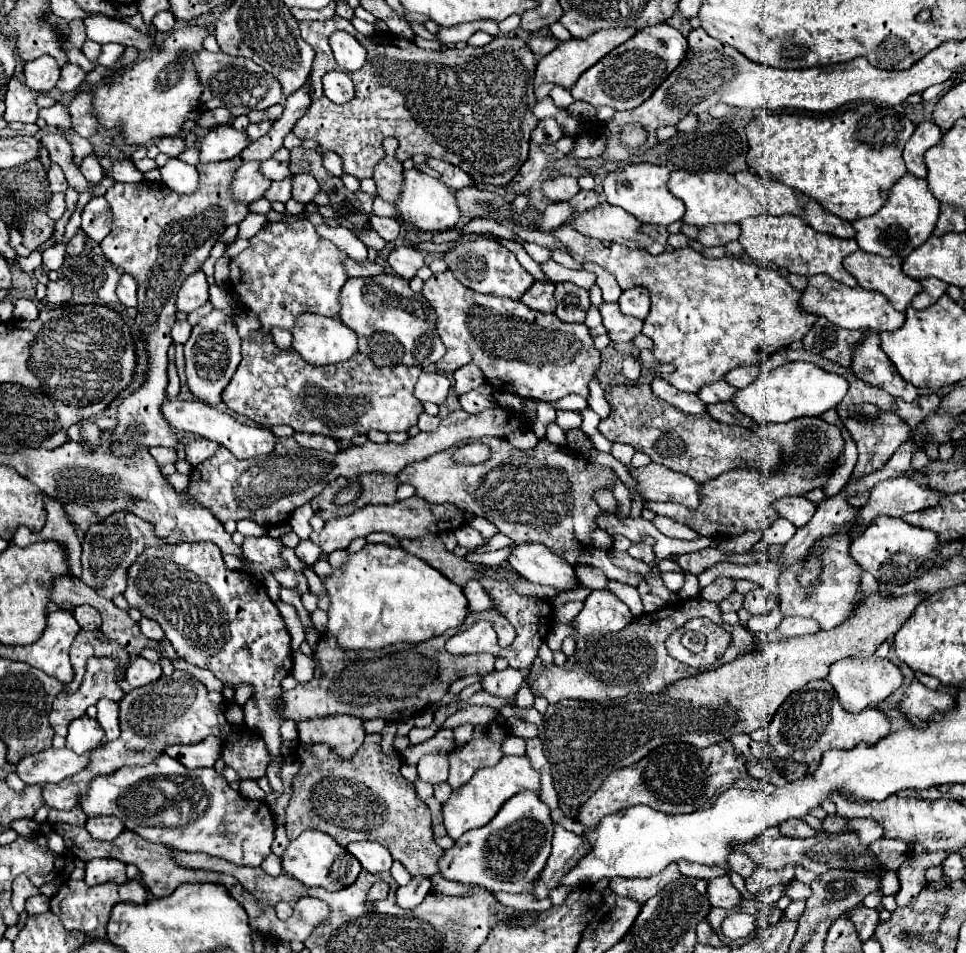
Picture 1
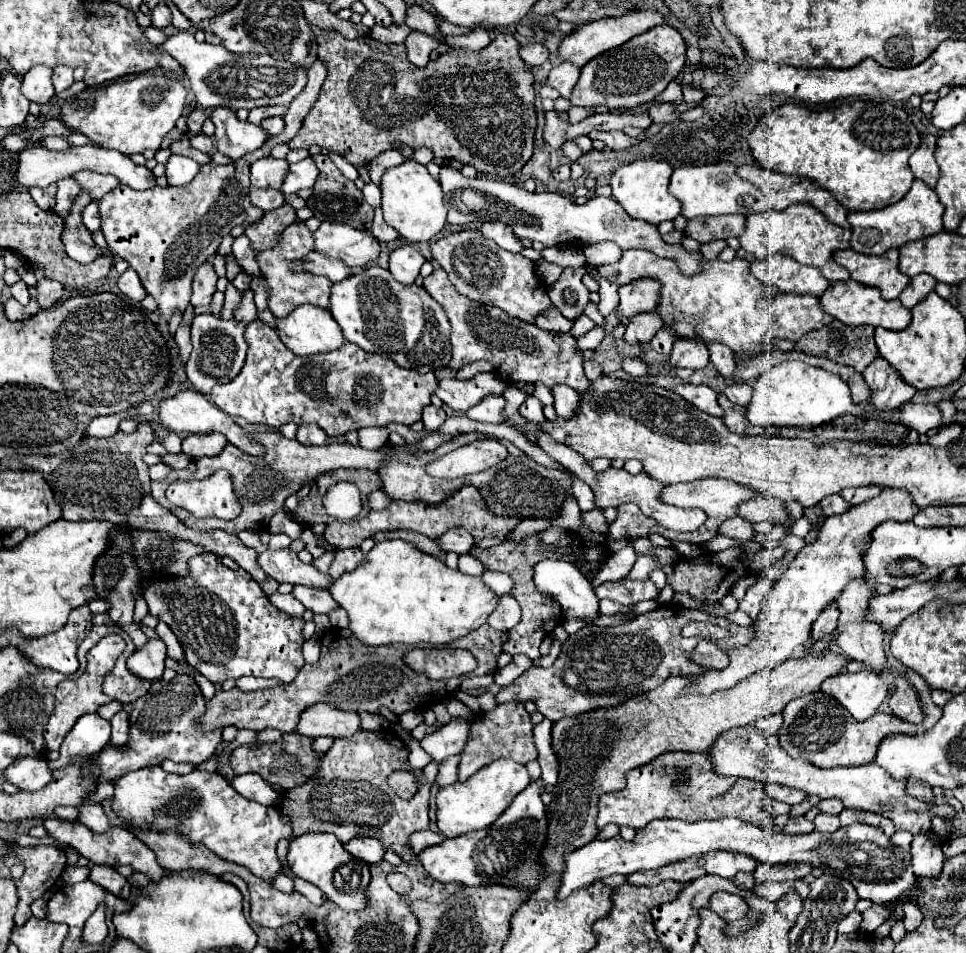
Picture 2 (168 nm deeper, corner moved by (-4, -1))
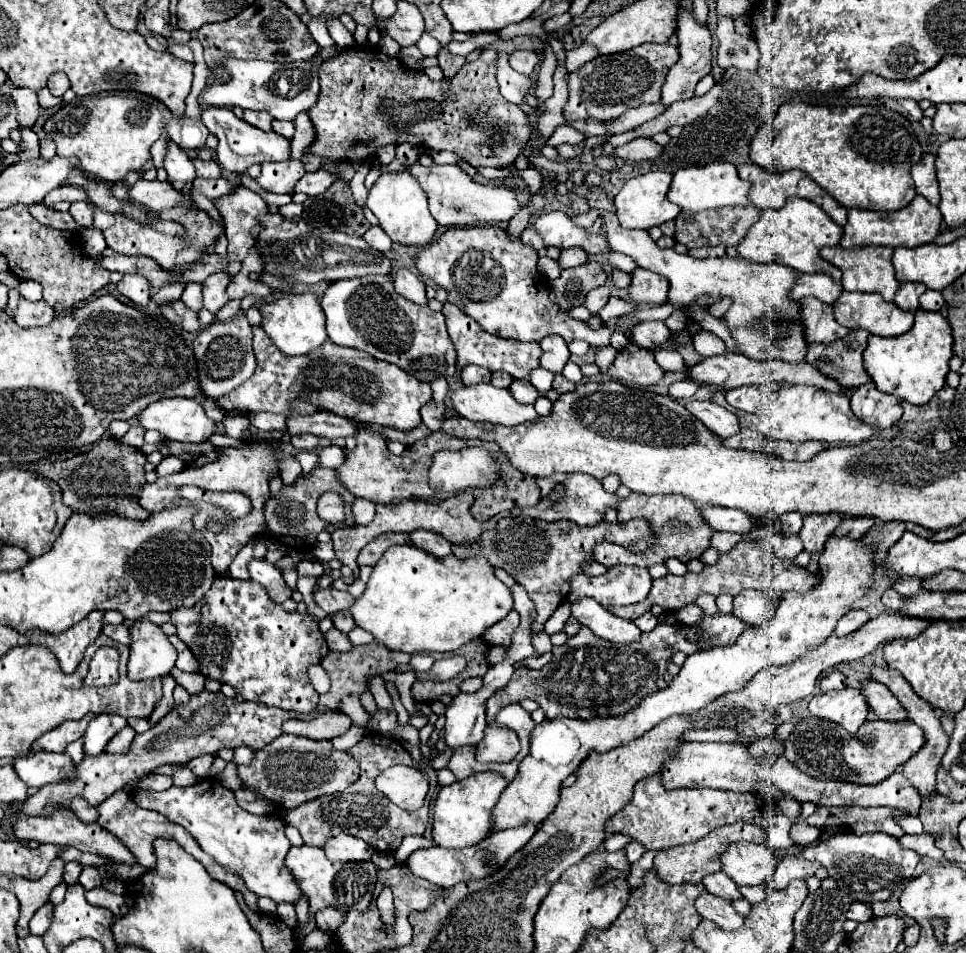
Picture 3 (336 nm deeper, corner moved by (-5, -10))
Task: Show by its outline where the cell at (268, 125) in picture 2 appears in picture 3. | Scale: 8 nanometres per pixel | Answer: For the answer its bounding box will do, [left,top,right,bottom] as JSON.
[273,119,295,139]

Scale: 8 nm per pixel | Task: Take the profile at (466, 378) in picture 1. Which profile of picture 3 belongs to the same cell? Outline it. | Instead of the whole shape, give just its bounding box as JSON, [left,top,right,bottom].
[461,365,491,385]

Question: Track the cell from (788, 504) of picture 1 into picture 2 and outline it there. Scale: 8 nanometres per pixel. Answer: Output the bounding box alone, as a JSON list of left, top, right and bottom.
[738,498,790,524]

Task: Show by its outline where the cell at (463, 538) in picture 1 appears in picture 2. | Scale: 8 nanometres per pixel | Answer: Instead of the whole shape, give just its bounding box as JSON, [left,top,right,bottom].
[438,528,474,554]

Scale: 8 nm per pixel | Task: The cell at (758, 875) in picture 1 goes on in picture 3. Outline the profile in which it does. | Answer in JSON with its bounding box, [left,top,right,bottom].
[765,857,819,889]

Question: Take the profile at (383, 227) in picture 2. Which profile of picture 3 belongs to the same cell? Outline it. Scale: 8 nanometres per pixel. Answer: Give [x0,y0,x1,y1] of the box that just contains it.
[363,225,393,253]

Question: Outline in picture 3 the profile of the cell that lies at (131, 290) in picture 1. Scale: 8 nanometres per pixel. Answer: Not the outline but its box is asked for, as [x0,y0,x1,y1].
[117,275,151,307]

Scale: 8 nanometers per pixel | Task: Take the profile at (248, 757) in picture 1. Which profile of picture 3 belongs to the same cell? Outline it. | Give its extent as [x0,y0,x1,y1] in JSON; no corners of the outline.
[237,735,359,809]

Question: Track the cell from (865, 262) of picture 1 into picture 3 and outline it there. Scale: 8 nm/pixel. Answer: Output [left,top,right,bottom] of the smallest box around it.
[821,247,899,301]

